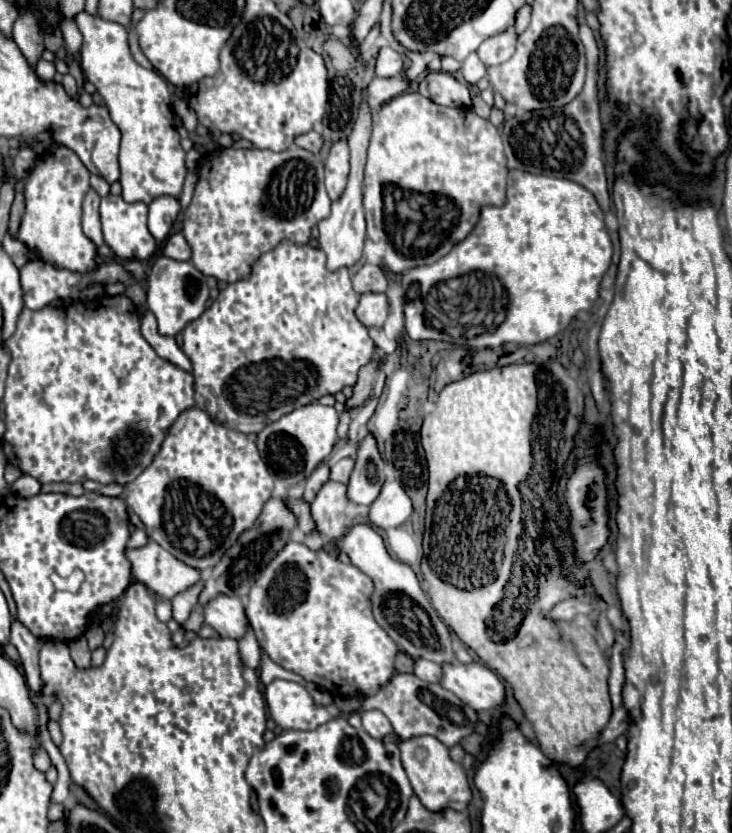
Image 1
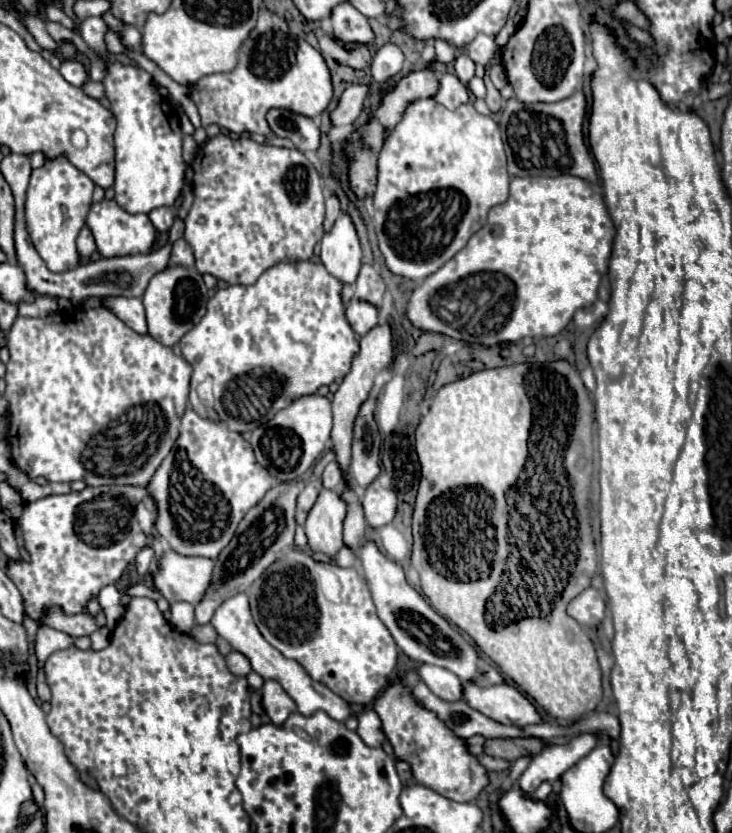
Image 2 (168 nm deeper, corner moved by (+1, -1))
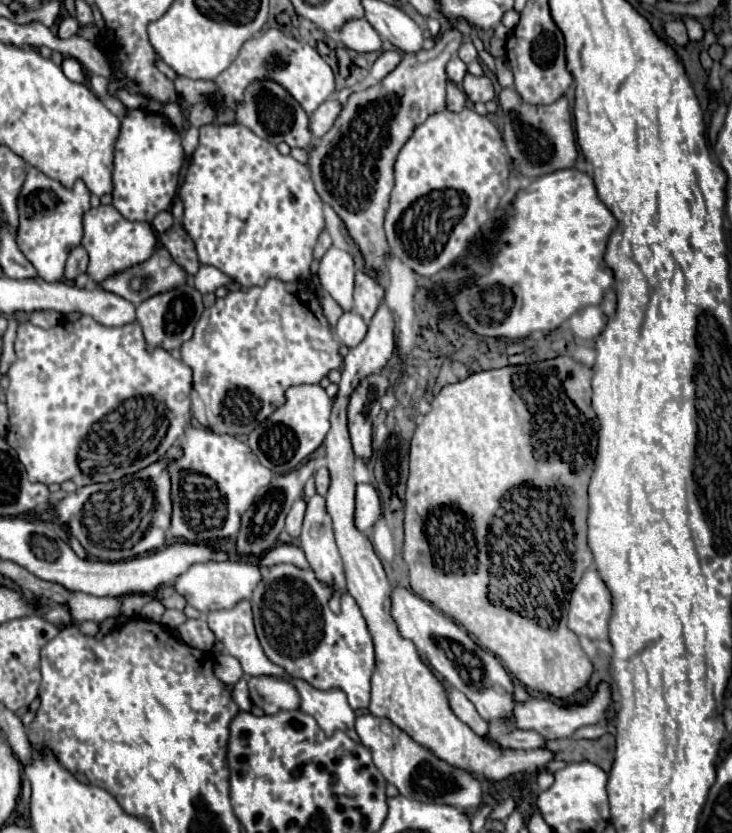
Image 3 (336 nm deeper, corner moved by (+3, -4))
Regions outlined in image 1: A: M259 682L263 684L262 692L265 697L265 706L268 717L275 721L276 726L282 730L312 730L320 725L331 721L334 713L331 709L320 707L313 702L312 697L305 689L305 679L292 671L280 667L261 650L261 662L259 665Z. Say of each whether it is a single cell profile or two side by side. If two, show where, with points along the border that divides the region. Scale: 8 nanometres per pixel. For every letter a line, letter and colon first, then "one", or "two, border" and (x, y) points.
A: two, border (303, 685), (294, 680), (274, 678), (264, 687)

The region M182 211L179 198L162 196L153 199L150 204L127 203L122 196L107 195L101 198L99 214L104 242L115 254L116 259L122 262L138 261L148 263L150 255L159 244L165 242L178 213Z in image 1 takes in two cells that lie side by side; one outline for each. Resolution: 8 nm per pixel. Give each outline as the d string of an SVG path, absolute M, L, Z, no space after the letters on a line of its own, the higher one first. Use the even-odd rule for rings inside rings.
M109 194L107 197L101 198L99 214L104 242L119 261L130 262L136 260L146 264L148 263L146 259L150 259L154 249L156 247L159 249L159 244L154 240L154 236L148 229L147 204L140 202L127 203L122 199L122 196Z
M162 196L147 204L147 224L158 244L165 242L177 215L181 210L179 198Z

